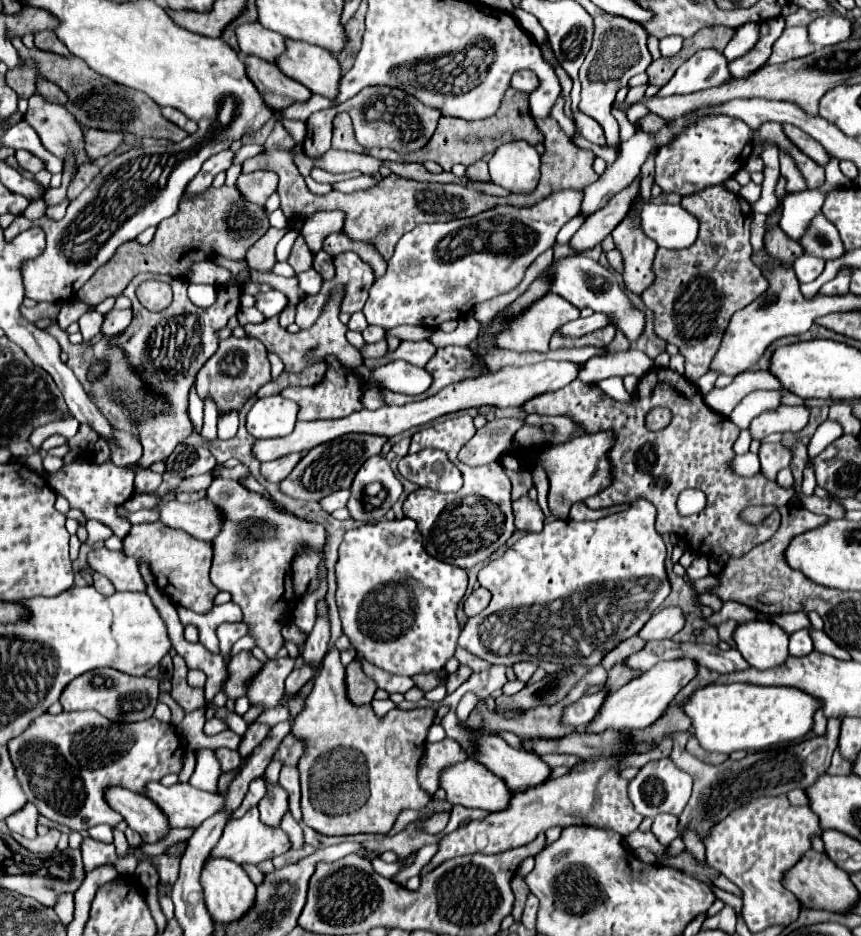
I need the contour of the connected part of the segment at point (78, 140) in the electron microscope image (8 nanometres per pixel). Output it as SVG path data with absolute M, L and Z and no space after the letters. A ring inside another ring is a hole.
M33 94L29 98L29 108L23 118L33 126L43 146L51 154L65 158L65 152L73 148L79 166L89 160L83 154L83 132L65 106L53 104L45 100L41 94Z

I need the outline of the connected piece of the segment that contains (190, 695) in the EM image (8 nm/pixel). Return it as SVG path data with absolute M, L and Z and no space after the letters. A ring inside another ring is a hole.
M173 656L173 690L171 696L179 702L179 706L183 706L185 712L197 710L201 706L205 706L205 696L201 688L191 688L187 684L187 666L185 660L181 660L181 656Z

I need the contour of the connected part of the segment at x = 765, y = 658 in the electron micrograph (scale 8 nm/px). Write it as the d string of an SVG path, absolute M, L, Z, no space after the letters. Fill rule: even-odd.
M751 620L739 624L733 632L735 648L757 670L769 670L783 664L789 656L789 634L769 620Z

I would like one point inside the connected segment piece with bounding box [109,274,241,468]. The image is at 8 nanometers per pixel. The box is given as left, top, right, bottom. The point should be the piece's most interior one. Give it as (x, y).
(166, 349)

